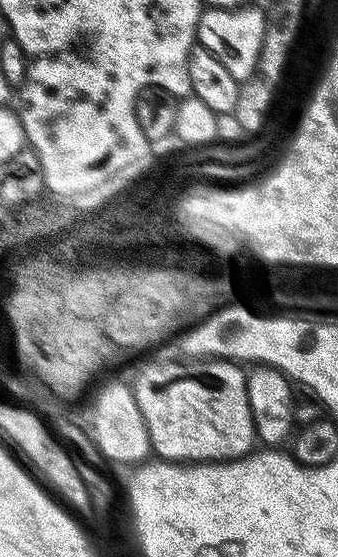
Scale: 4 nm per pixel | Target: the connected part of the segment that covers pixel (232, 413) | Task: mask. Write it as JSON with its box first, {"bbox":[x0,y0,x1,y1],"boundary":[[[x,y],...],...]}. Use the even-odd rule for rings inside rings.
{"bbox":[138,361,255,464],"boundary":[[[206,361],[203,364],[203,367],[157,367],[150,363],[142,371],[142,387],[146,395],[138,395],[138,404],[150,429],[153,454],[159,460],[184,464],[224,463],[255,450],[252,405],[248,405],[246,388],[247,372],[233,361]]]}

